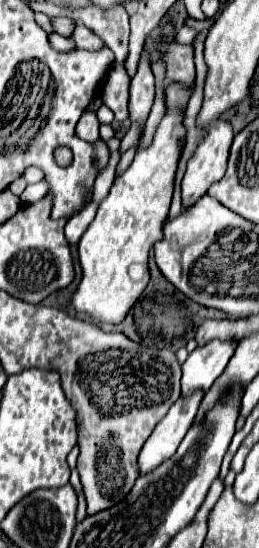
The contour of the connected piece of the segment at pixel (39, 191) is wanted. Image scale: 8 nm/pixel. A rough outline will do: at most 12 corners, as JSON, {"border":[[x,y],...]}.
{"border":[[44,181],[29,185],[20,195],[24,204],[42,199],[48,192]]}

